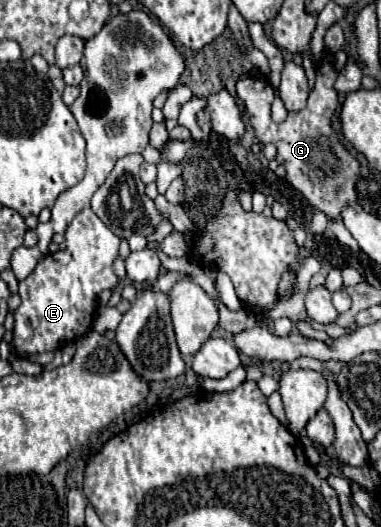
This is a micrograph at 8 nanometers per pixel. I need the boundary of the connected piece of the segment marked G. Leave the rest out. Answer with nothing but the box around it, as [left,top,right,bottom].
[237,57,359,219]

